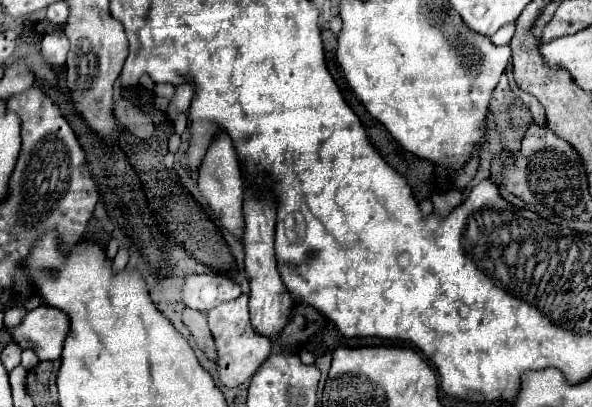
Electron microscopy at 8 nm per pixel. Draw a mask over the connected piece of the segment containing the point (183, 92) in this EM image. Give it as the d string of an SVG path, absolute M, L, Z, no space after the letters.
M182 83L176 87L176 95L174 95L174 101L172 101L172 107L170 111L186 111L190 107L190 101L192 101L192 95L194 95L194 89L190 83Z

